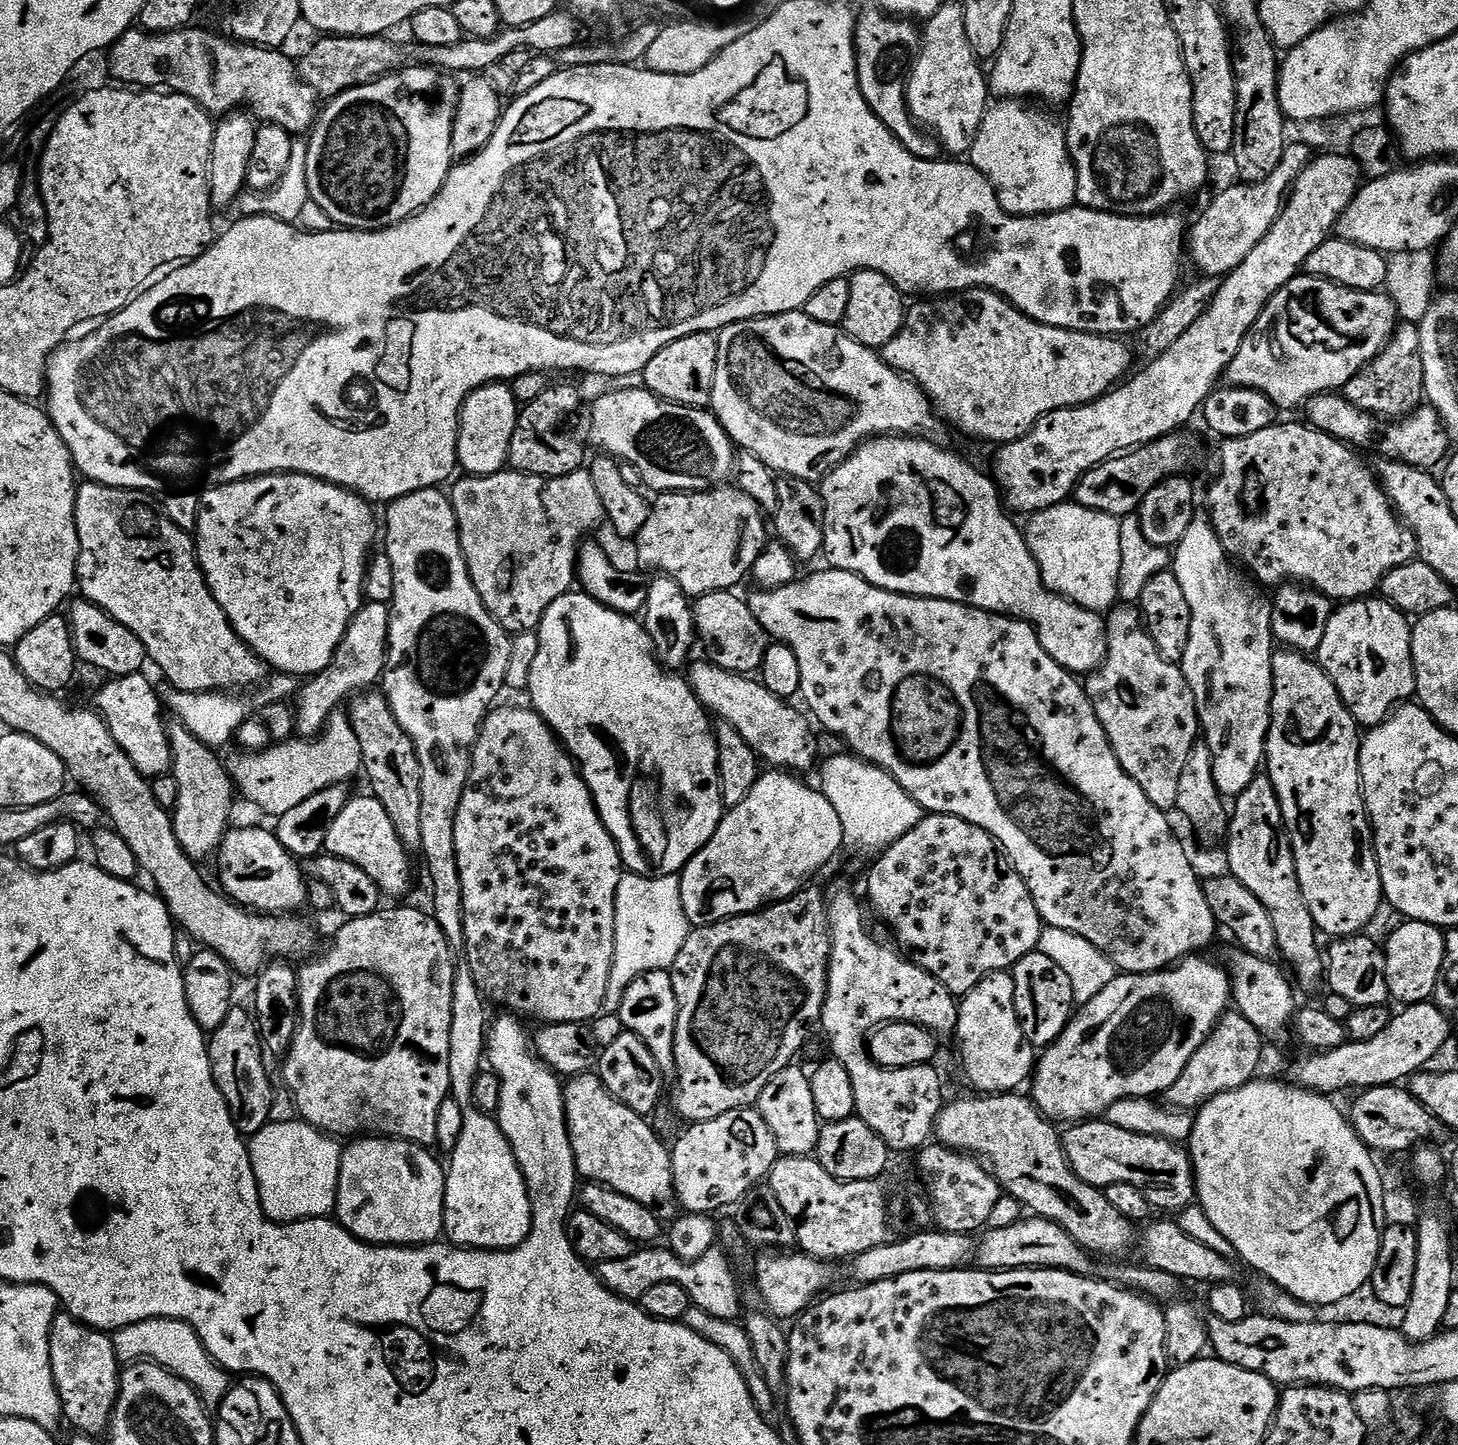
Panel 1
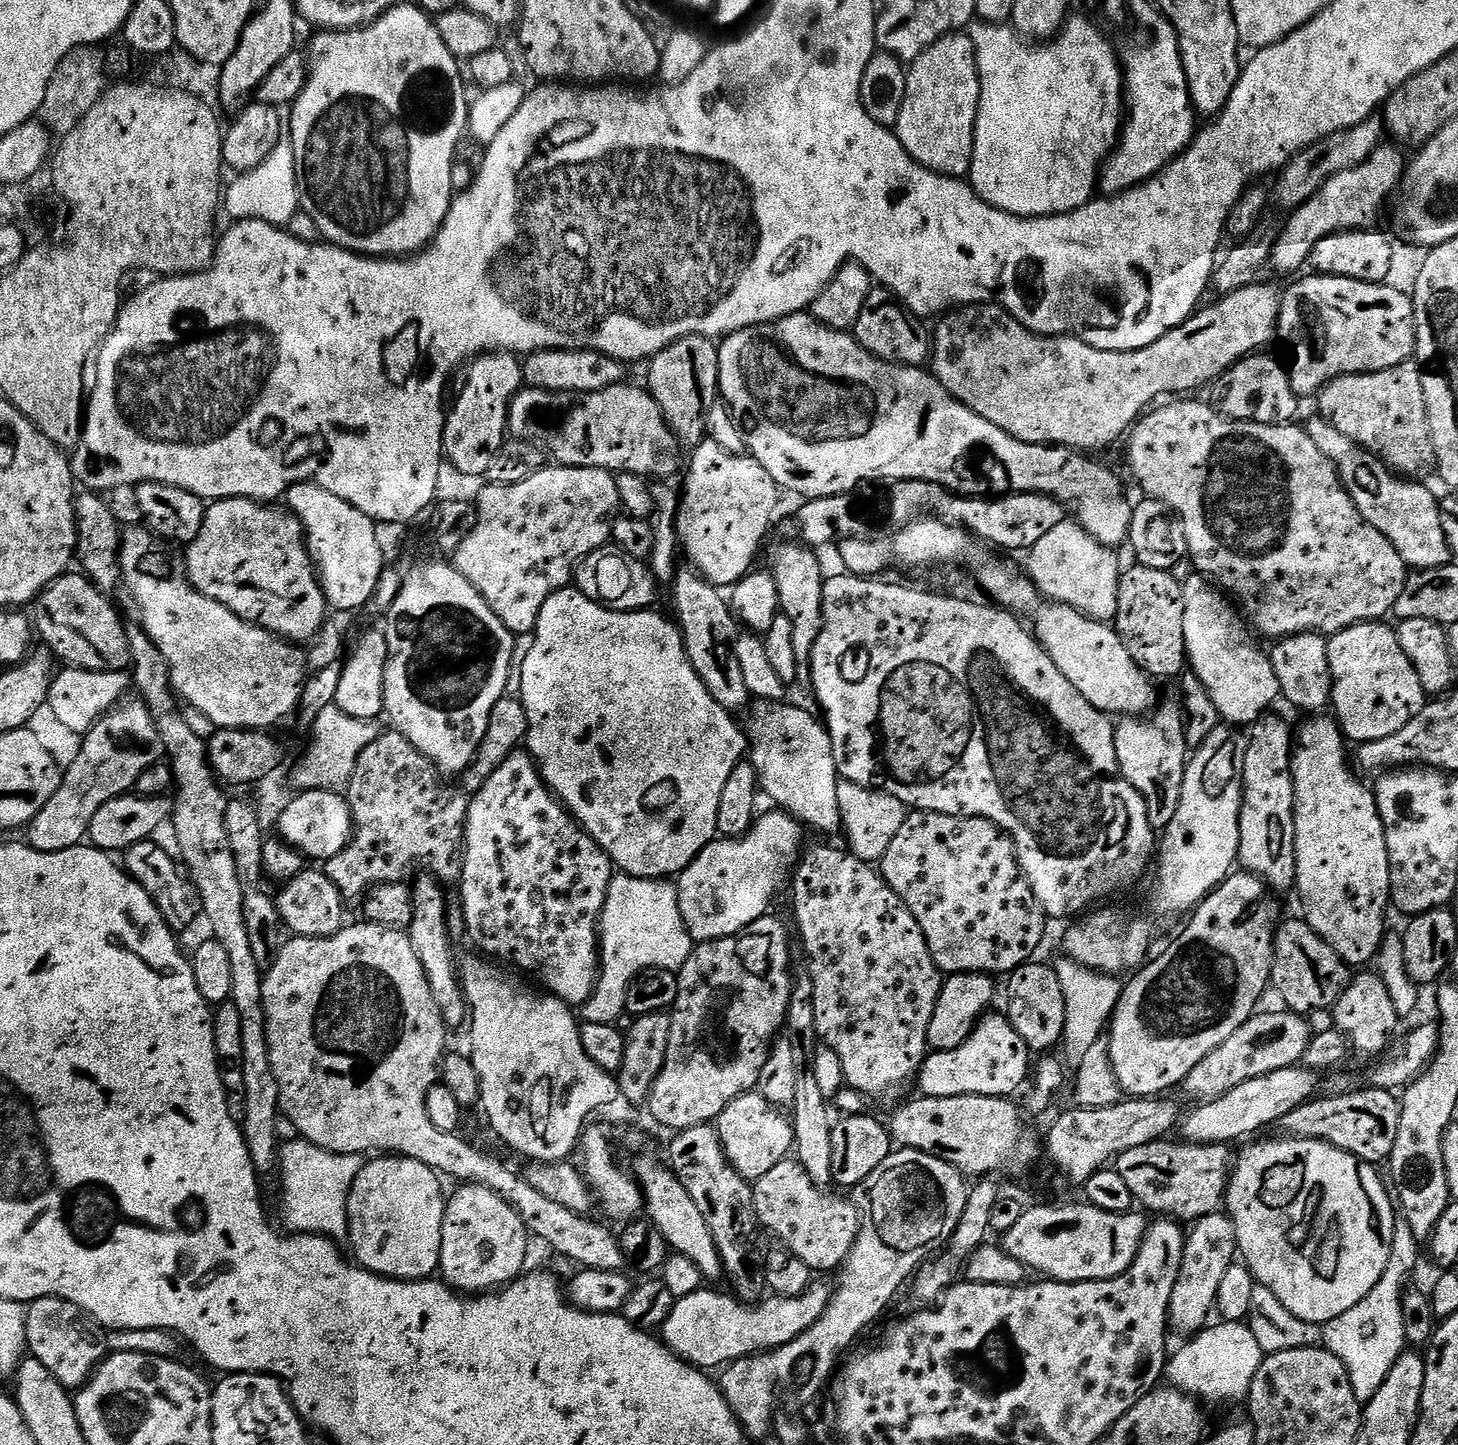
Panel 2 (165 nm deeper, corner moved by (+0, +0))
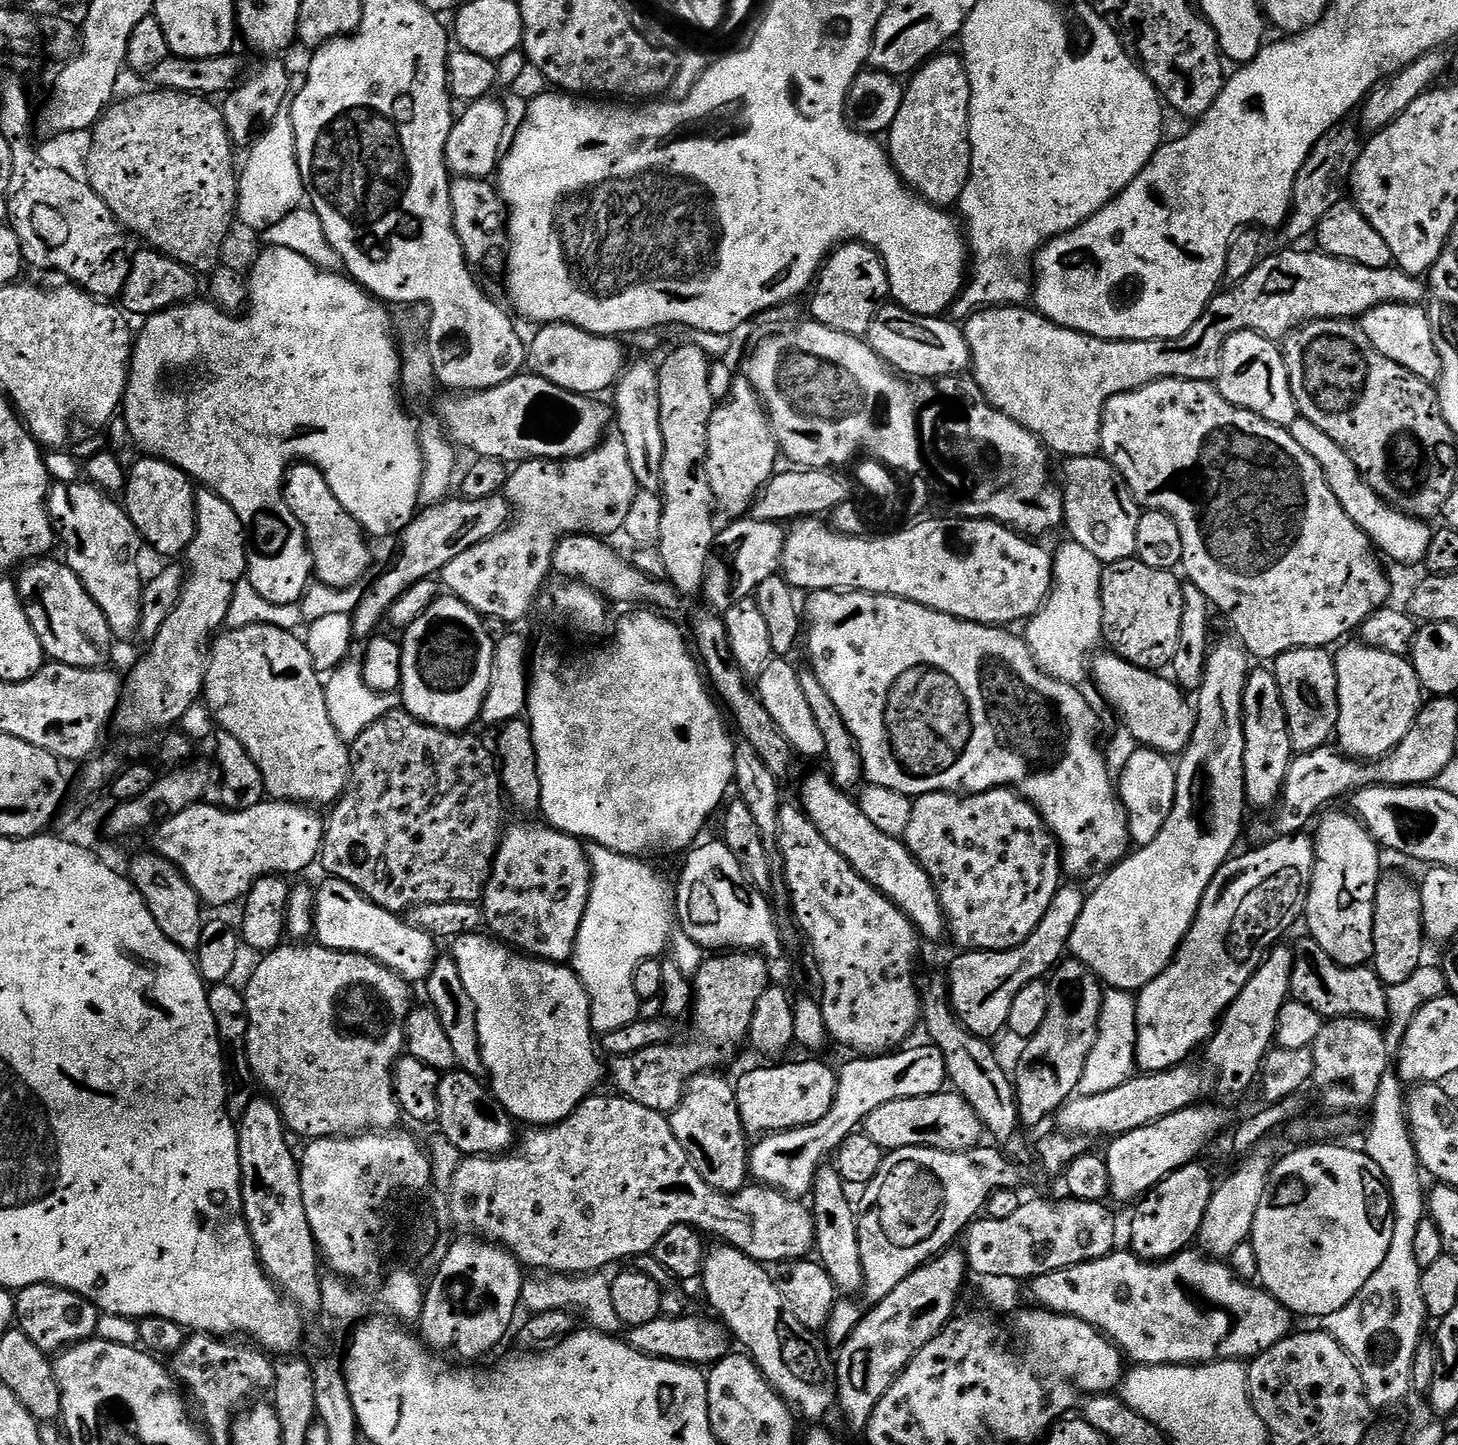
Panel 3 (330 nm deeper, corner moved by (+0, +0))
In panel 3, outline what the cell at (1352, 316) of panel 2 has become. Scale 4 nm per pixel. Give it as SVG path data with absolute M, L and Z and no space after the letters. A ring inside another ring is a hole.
M1383 304L1365 312L1358 328L1372 344L1372 349L1390 362L1402 366L1407 372L1421 376L1426 381L1439 381L1440 359L1430 334L1428 313L1423 307L1415 304Z

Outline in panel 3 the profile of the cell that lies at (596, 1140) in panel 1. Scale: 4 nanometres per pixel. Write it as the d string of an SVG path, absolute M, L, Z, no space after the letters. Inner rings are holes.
M719 1246L707 1249L702 1261L702 1281L704 1280L704 1296L708 1304L717 1312L719 1323L730 1333L731 1339L741 1344L753 1364L760 1370L765 1382L777 1396L783 1398L789 1405L797 1404L810 1419L816 1420L828 1406L834 1402L834 1388L830 1383L829 1373L824 1373L824 1364L820 1356L803 1340L803 1335L795 1336L788 1329L784 1316L780 1313L782 1296L777 1285L767 1276L765 1269L757 1261L752 1260L737 1248Z

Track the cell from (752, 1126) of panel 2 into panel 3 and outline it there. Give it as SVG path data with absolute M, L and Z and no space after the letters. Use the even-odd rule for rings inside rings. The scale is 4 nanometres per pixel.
M794 1062L744 1073L733 1088L745 1131L762 1136L809 1126L825 1116L835 1095L837 1073L820 1062Z

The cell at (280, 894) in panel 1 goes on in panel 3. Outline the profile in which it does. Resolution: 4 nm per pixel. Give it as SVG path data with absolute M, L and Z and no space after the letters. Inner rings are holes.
M331 878L325 881L320 889L315 889L312 909L314 936L321 948L370 956L383 968L388 968L405 981L427 981L438 958L437 941L433 937L410 927L397 913L371 904L354 886Z

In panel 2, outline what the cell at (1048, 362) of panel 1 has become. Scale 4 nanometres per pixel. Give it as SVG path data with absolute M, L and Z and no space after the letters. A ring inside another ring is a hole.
M1257 282L1229 296L1219 297L1219 299L1215 301L1217 304L1212 304L1209 308L1204 306L1193 312L1185 324L1178 326L1174 330L1170 330L1162 338L1158 338L1158 342L1154 342L1142 350L1130 350L1129 352L1098 350L1086 342L1077 340L1075 336L1038 336L1026 326L1022 326L1022 322L1015 320L1010 313L995 302L969 304L961 307L959 310L949 311L947 315L939 321L941 324L936 328L936 336L934 332L934 347L930 352L930 371L940 385L944 387L955 400L962 402L970 410L974 410L974 414L986 418L986 422L994 422L994 426L998 426L998 430L1006 430L1006 434L1010 434L1022 442L1063 444L1065 448L1074 448L1085 454L1092 454L1095 453L1095 448L1110 447L1120 435L1121 439L1121 437L1131 429L1132 425L1140 419L1145 409L1155 405L1157 401L1161 399L1159 396L1162 395L1163 392L1176 392L1172 394L1195 393L1192 392L1195 388L1200 388L1203 384L1205 384L1205 386L1211 385L1216 377L1221 376L1227 368L1233 368L1236 363L1243 360L1245 356L1250 356L1267 349L1264 347L1266 347L1272 339L1275 341L1278 336L1276 323L1278 322L1278 314L1280 313L1280 298L1282 292L1279 287L1276 289L1274 285L1264 283L1265 282Z

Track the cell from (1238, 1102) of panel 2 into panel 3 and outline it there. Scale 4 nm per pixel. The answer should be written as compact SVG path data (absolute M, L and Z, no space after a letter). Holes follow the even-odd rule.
M1200 1107L1187 1108L1178 1114L1170 1114L1158 1122L1115 1137L1109 1143L1112 1145L1109 1146L1108 1153L1103 1153L1102 1156L1107 1195L1113 1196L1116 1200L1139 1201L1174 1170L1193 1163L1199 1157L1196 1155L1207 1144L1211 1145L1230 1124L1226 1109Z

